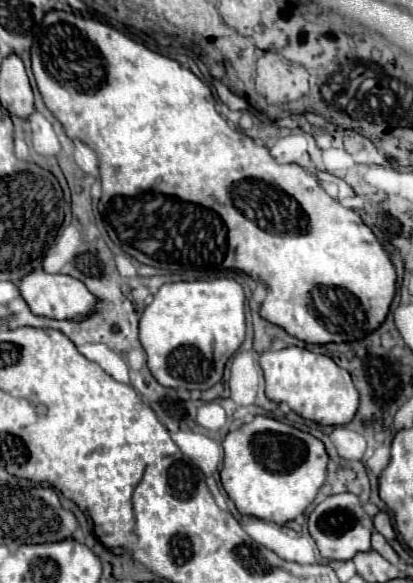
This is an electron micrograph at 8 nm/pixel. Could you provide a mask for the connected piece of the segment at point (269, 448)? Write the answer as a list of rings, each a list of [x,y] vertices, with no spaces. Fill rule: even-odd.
[[[256,416],[252,422],[226,434],[220,480],[240,514],[286,524],[312,504],[326,480],[326,464],[328,454],[318,438],[270,416]]]

